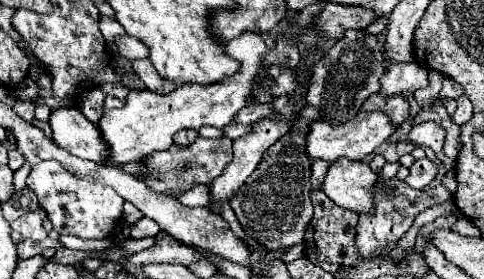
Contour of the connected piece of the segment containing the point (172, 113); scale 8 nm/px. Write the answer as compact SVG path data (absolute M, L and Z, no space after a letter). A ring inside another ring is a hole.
M248 31L226 43L226 53L242 63L240 71L234 77L228 77L216 85L206 85L206 87L190 83L168 95L156 95L148 89L130 89L130 95L126 97L128 99L126 105L120 109L104 111L104 115L96 123L110 151L106 165L126 165L130 161L140 161L154 151L164 151L174 143L172 137L180 129L200 129L202 125L210 125L218 129L226 127L232 121L232 117L246 105L246 99L254 83L252 77L256 77L256 71L260 69L260 63L264 59L268 65L298 67L300 53L294 47L294 41L296 39L292 35L286 35L276 41L274 49L268 49L262 37L258 37L258 33Z

